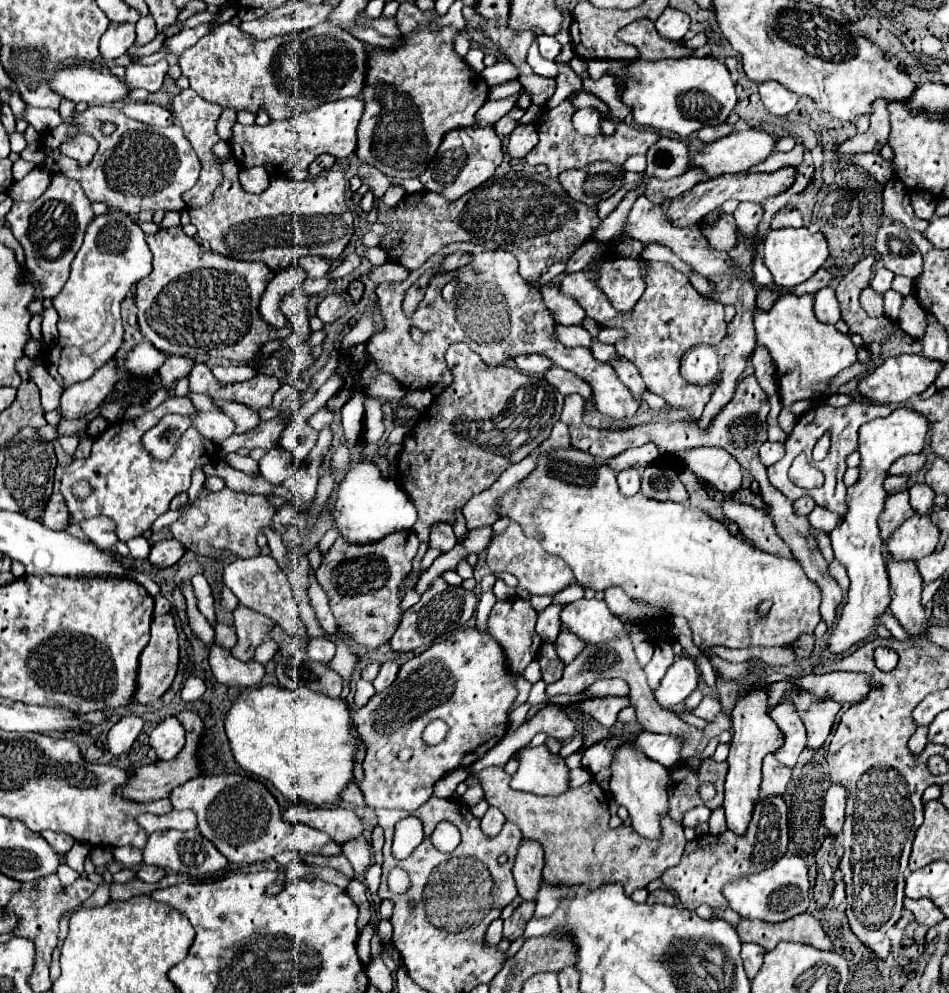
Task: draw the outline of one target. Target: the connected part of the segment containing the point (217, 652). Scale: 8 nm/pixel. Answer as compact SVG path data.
M214 645L214 649L210 649L210 667L222 685L236 689L258 685L264 677L264 667L260 663L240 663L230 655L228 649L220 645Z

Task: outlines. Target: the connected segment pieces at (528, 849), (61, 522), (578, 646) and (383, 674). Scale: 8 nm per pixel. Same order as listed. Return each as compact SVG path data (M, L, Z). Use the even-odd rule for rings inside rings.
M524 841L518 849L514 863L514 879L518 885L518 895L522 899L536 901L536 893L542 885L542 867L544 867L544 851L536 841Z
M56 491L56 493L52 493L52 497L50 497L50 501L46 503L46 509L44 509L44 517L42 517L42 523L46 525L46 527L50 527L50 529L66 529L66 525L68 525L68 509L66 509L66 505L64 505L64 501L62 501L62 495Z
M562 631L554 643L554 649L562 661L572 661L584 649L584 643L578 637L574 637L574 633Z
M386 661L386 663L382 663L382 667L380 667L380 673L378 673L378 677L376 677L376 681L374 681L374 687L376 687L376 691L382 691L382 689L386 689L394 679L396 679L396 675L398 675L398 663L394 663L394 661Z

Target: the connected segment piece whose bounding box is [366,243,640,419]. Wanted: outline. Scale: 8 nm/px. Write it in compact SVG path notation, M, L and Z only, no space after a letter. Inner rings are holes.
M452 243L446 245L438 252L434 253L430 259L419 269L410 272L404 283L396 285L380 285L376 289L380 311L382 311L382 321L384 329L374 333L366 347L372 359L376 361L378 371L394 375L402 387L408 391L416 389L428 389L436 383L444 383L448 386L453 381L453 375L444 361L444 353L448 345L454 341L466 343L474 353L478 353L486 365L502 365L508 359L514 359L524 353L542 353L550 357L558 367L576 373L584 381L588 381L594 389L594 405L600 413L612 417L612 419L622 419L633 416L638 411L638 401L634 401L634 395L622 385L614 369L610 369L608 363L598 361L588 347L564 347L556 335L556 319L552 311L542 301L540 291L524 281L518 273L518 261L512 253L506 253L504 249L488 249L484 245L474 245L474 243ZM455 249L464 249L472 253L472 263L453 272L437 272L436 277L430 281L426 295L422 303L418 305L418 311L412 315L412 325L418 327L424 333L422 347L410 339L408 325L410 321L406 319L402 311L402 299L404 291L416 281L416 277L423 275L429 268L437 268L442 264L442 255L447 255ZM458 279L458 287L454 291L452 301L444 301L442 297L442 287L448 281Z

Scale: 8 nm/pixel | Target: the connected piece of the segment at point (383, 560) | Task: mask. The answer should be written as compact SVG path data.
M412 531L392 533L390 537L384 537L382 541L370 543L370 545L350 545L342 537L336 539L332 549L324 557L324 563L318 567L316 579L330 597L330 609L336 617L336 625L338 625L340 633L348 635L350 639L354 639L354 643L362 645L368 651L374 651L374 649L370 649L372 643L368 643L368 639L382 637L382 643L378 647L386 645L392 639L392 635L394 635L394 631L396 631L396 627L400 625L400 619L402 619L400 583L410 573L412 559L414 559L416 551L418 551L418 539Z

